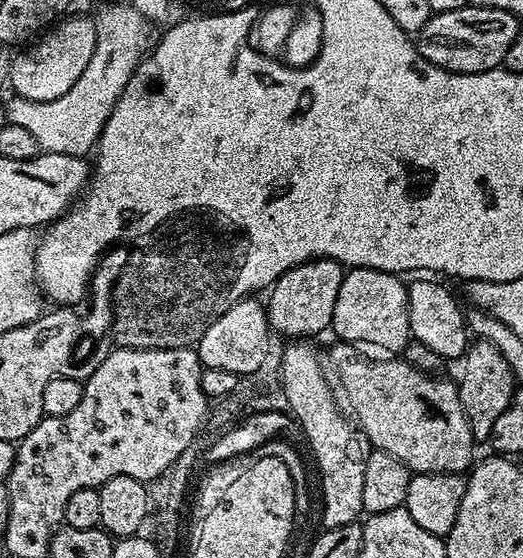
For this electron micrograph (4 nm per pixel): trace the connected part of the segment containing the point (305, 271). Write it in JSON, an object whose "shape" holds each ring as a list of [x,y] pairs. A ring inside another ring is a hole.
{"shape":[[[307,260],[304,264],[294,265],[289,272],[284,272],[278,277],[267,293],[266,311],[268,314],[268,327],[273,333],[284,338],[312,338],[319,332],[328,332],[332,327],[334,318],[334,302],[338,302],[338,290],[342,287],[342,278],[345,274],[343,264],[333,260]]]}

